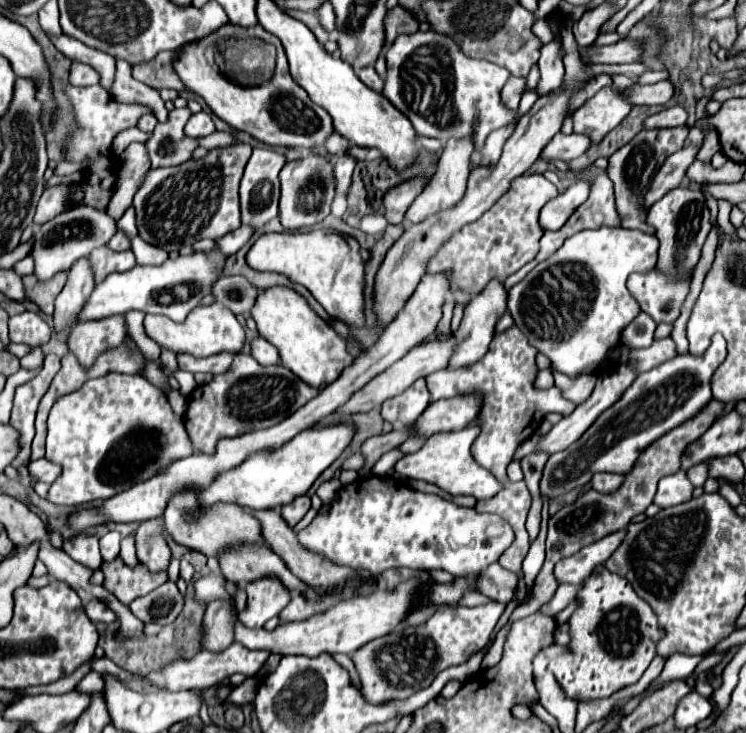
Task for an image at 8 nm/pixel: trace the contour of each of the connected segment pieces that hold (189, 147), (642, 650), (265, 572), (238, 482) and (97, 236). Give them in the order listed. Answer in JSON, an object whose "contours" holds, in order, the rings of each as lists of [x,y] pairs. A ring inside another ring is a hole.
{"contours":[[[[174,109],[168,115],[166,123],[158,123],[152,139],[146,143],[148,155],[152,161],[152,169],[158,167],[174,167],[178,163],[186,163],[192,159],[192,153],[200,147],[198,139],[184,135],[184,125],[190,119],[190,111]]],[[[598,565],[588,579],[584,579],[576,593],[578,607],[572,613],[568,655],[560,665],[550,665],[564,695],[576,703],[606,699],[616,691],[634,685],[656,657],[658,641],[664,639],[652,607],[636,595],[628,579]]],[[[244,545],[234,551],[226,551],[224,555],[220,555],[220,569],[222,575],[236,585],[246,585],[264,577],[272,577],[284,583],[292,597],[304,595],[308,601],[320,601],[316,591],[296,579],[296,575],[288,571],[286,563],[270,547]]],[[[348,423],[302,431],[290,443],[284,443],[284,447],[280,447],[278,451],[272,453],[260,451],[256,455],[250,455],[234,471],[226,471],[224,475],[220,475],[208,489],[198,493],[198,503],[200,507],[212,507],[216,503],[232,503],[254,511],[282,507],[294,501],[294,497],[304,495],[312,487],[316,477],[326,467],[330,467],[340,457],[340,453],[348,447],[352,435],[354,435],[354,427]]],[[[72,207],[70,211],[56,215],[48,223],[36,227],[34,233],[36,233],[36,241],[30,253],[36,263],[34,275],[40,281],[44,281],[58,271],[68,271],[74,261],[90,255],[92,249],[104,247],[108,239],[116,233],[116,229],[114,229],[114,219],[108,215],[108,211],[94,209],[94,207]]]]}

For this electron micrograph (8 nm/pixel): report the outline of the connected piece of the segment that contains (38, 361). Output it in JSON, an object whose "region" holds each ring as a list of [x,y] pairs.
{"region":[[[32,347],[30,353],[26,357],[20,359],[20,365],[26,367],[26,369],[34,369],[34,367],[40,367],[42,365],[42,349],[40,347]]]}

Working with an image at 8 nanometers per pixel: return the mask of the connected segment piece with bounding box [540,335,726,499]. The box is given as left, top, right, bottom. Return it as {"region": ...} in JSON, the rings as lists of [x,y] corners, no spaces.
{"region":[[[722,335],[712,337],[712,345],[704,355],[676,355],[670,361],[660,363],[648,373],[638,375],[636,383],[628,387],[628,391],[620,397],[616,405],[604,411],[596,423],[580,437],[580,441],[572,443],[568,449],[552,455],[544,467],[544,475],[540,481],[540,491],[550,499],[562,495],[570,489],[582,487],[592,481],[594,473],[628,473],[632,471],[636,457],[644,447],[650,447],[660,435],[666,435],[680,423],[694,419],[712,399],[710,379],[716,367],[726,359],[726,343]]]}

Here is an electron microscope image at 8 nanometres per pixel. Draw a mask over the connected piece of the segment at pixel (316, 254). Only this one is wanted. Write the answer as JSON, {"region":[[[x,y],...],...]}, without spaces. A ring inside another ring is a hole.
{"region":[[[316,229],[310,233],[264,233],[250,247],[246,263],[256,271],[276,271],[290,277],[290,281],[304,285],[312,297],[334,319],[344,321],[350,327],[362,329],[366,325],[364,315],[364,259],[360,257],[360,245],[354,237],[346,237],[328,229]]]}

